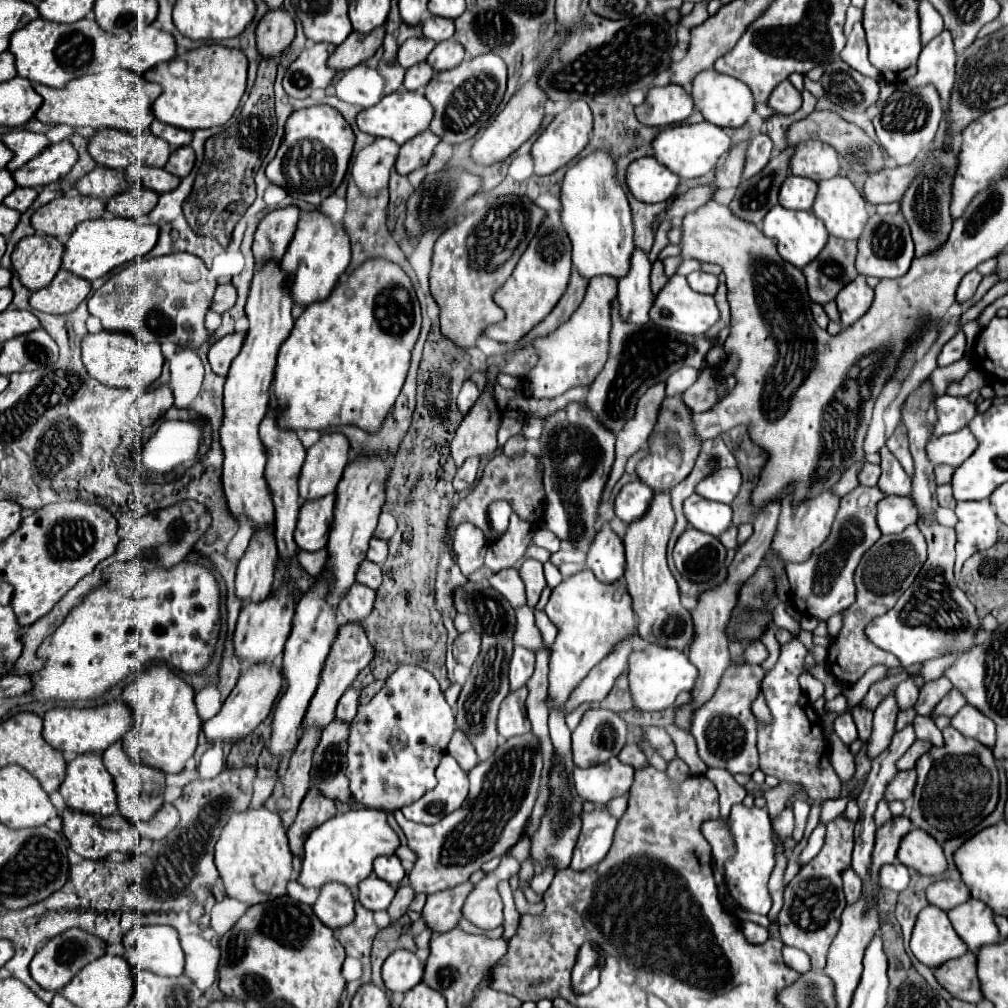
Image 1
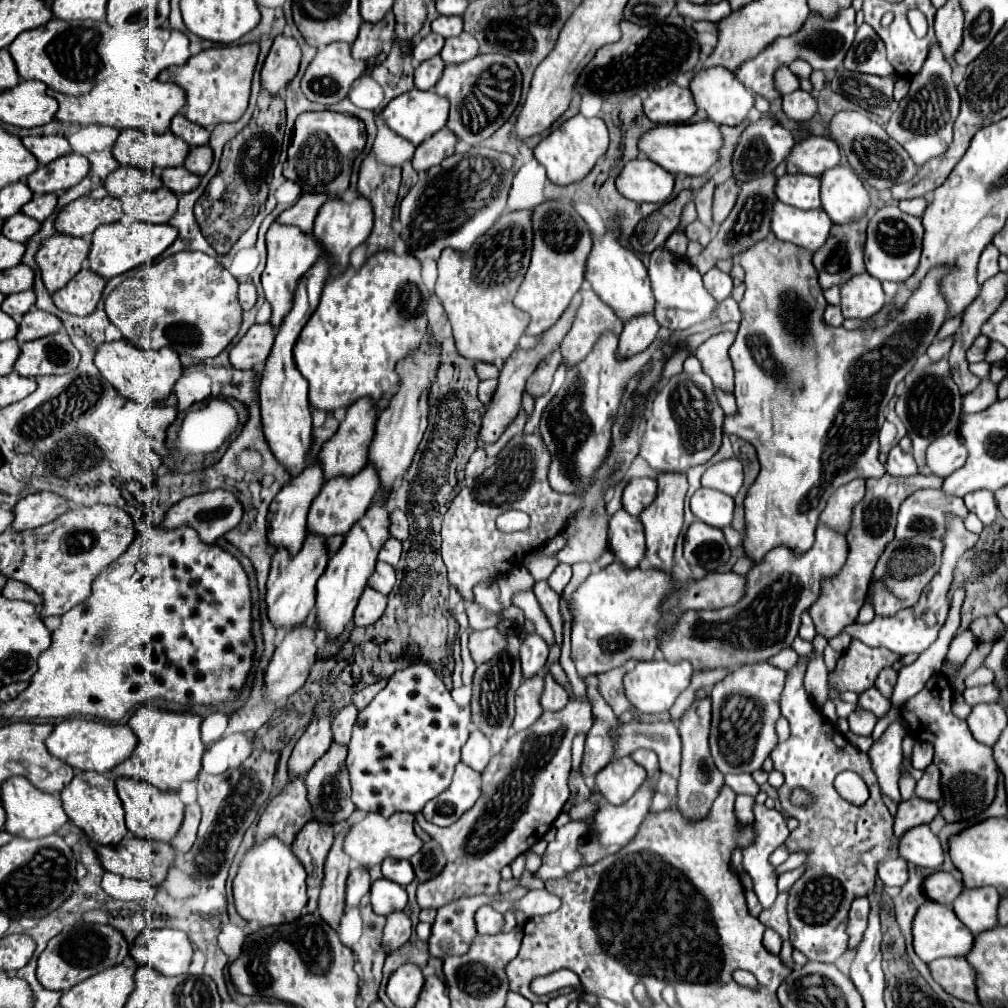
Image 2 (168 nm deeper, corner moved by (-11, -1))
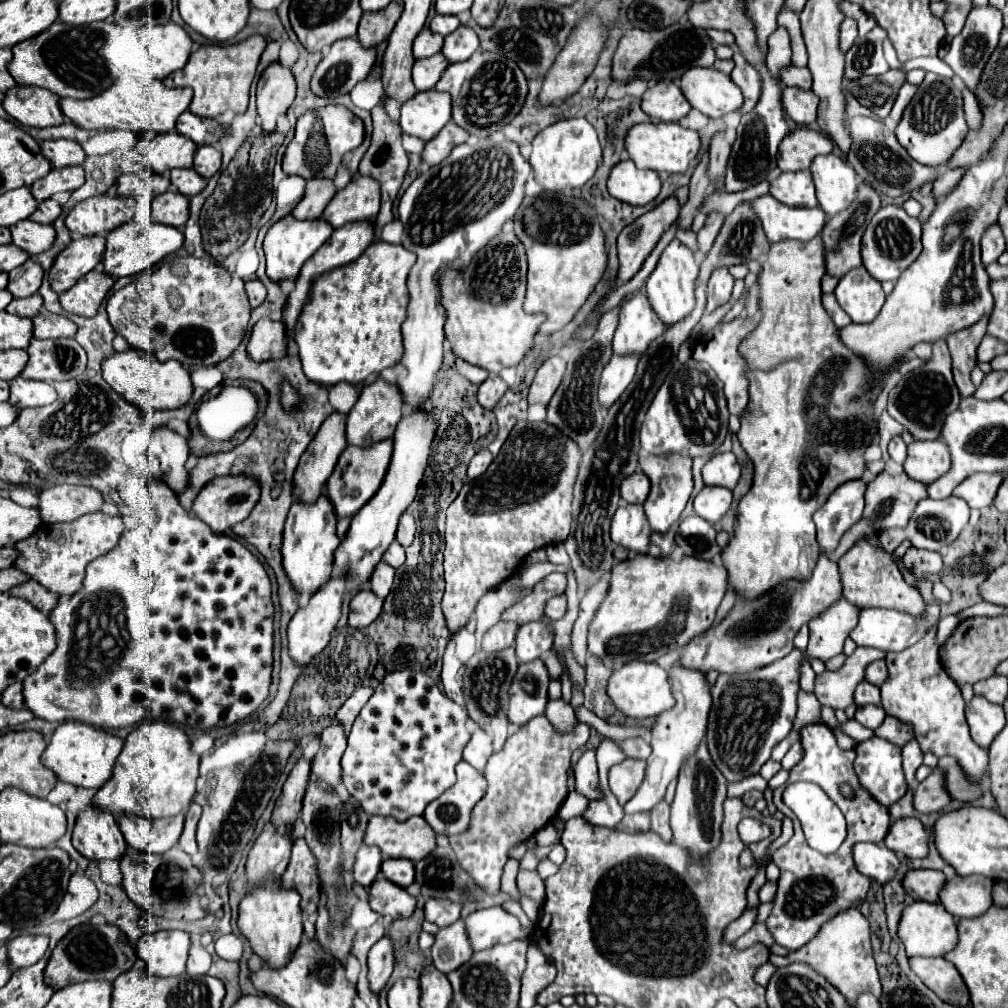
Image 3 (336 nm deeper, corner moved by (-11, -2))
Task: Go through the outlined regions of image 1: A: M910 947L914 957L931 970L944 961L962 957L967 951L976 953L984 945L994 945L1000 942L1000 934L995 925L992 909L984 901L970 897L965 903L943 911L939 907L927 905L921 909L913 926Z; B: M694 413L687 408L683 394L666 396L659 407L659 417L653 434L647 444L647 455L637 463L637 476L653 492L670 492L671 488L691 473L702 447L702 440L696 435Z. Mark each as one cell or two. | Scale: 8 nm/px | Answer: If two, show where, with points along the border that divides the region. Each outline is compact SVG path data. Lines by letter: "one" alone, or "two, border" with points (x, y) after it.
A: two, border (946, 911), (950, 925), (968, 950)
B: one

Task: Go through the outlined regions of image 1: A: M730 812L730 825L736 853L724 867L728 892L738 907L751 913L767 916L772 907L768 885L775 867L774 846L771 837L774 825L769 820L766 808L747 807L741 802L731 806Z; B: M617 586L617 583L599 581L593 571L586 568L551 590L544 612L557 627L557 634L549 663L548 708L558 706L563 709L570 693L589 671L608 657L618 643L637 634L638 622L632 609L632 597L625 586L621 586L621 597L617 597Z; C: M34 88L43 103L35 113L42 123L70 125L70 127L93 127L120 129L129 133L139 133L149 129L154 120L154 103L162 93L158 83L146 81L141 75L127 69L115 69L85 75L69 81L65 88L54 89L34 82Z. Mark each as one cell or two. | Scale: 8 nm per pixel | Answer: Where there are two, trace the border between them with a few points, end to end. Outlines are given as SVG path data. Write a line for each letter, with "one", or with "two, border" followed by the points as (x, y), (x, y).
A: one
B: one
C: one

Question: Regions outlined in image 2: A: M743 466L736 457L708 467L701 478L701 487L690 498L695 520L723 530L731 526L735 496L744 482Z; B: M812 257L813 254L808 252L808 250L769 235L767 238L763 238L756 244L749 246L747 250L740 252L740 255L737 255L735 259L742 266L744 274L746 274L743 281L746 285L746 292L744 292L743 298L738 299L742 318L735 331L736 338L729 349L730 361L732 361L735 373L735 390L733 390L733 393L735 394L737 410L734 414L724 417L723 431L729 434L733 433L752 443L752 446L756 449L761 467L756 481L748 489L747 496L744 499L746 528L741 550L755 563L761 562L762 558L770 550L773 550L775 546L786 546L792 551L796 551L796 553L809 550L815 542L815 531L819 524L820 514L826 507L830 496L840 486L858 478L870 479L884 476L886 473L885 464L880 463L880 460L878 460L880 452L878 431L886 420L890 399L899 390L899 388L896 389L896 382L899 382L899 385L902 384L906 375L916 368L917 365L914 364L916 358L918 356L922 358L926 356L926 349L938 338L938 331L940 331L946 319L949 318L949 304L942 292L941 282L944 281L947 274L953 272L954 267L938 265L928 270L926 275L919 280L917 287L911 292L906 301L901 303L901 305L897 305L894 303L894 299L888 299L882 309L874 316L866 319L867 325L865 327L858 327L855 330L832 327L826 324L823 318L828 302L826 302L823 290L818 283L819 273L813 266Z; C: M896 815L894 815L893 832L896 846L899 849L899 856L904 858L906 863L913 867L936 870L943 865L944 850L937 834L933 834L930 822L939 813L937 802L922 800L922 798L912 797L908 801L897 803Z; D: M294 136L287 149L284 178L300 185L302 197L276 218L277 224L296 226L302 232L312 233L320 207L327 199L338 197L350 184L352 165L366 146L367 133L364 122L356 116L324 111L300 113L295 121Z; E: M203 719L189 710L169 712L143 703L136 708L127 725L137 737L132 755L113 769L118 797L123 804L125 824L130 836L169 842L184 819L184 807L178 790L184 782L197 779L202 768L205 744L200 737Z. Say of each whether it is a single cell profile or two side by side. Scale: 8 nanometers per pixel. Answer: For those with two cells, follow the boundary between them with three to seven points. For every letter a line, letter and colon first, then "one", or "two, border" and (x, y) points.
A: two, border (701, 487), (718, 489), (728, 493), (733, 498)
B: one
C: two, border (928, 825), (924, 823), (910, 828), (897, 841)
D: two, border (302, 195), (304, 193), (323, 193), (327, 198)
E: two, border (114, 778), (116, 776), (133, 777), (162, 790), (177, 791)

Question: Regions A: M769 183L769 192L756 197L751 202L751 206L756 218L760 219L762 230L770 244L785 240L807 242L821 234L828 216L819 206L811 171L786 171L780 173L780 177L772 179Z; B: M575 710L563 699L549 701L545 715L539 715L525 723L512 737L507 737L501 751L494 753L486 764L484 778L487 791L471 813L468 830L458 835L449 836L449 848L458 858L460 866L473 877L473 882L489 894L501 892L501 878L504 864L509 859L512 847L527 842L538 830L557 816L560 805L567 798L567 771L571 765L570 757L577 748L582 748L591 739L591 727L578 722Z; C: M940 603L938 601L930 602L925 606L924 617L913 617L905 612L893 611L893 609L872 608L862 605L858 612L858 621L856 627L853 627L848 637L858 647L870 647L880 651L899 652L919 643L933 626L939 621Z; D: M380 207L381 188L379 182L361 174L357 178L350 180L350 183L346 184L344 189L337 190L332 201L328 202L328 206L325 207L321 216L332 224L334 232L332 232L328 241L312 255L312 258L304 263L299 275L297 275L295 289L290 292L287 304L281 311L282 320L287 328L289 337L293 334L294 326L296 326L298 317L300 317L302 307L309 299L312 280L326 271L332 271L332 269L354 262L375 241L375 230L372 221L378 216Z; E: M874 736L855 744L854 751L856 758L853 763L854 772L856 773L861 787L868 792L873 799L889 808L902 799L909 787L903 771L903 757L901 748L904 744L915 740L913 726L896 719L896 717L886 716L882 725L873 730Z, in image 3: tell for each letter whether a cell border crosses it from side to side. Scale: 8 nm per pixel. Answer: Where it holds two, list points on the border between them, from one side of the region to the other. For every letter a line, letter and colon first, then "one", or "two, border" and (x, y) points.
A: two, border (768, 192), (780, 202), (790, 206), (818, 206)
B: two, border (545, 715), (550, 724), (560, 734), (571, 731), (579, 722)
C: one
D: two, border (371, 221), (350, 221), (345, 225), (334, 228)
E: two, border (874, 736), (889, 740), (900, 748)

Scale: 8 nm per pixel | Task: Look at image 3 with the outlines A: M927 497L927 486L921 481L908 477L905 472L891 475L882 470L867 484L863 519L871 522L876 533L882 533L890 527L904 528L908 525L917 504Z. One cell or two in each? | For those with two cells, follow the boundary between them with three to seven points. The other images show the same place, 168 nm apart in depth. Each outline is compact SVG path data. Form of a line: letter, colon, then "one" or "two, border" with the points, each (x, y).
A: one

